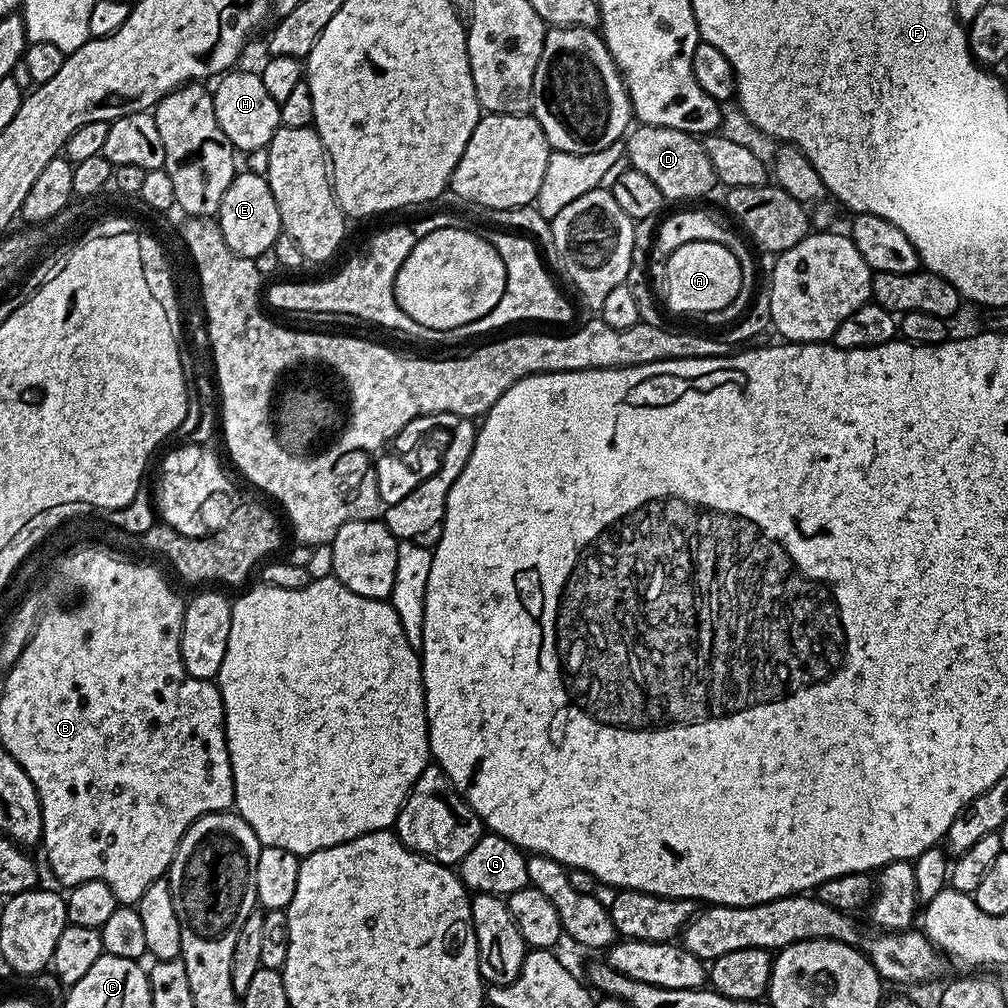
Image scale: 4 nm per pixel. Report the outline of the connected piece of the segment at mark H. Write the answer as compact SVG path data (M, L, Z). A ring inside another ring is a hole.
M229 70L215 81L217 84L212 92L212 101L218 126L222 126L222 134L226 134L233 149L247 154L268 147L276 129L281 127L280 105L277 100L270 98L266 86L262 86L262 78L255 71L236 71Z

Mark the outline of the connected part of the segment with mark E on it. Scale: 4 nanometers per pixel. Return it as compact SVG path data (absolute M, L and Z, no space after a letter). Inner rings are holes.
M247 170L237 171L230 186L226 186L226 194L222 194L218 223L226 246L230 246L234 254L254 257L261 254L262 250L276 247L276 240L281 236L282 229L278 202L274 202L267 176L259 176Z

